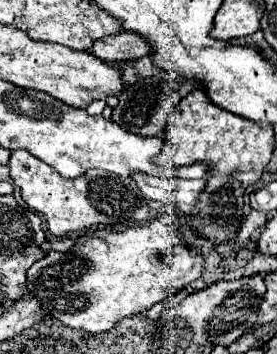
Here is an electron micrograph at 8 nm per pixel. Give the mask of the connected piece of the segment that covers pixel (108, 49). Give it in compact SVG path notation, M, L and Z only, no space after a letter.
M120 30L114 36L106 36L92 46L92 54L106 62L124 62L132 58L142 58L150 54L150 46L138 38L138 34L130 34L128 30Z

